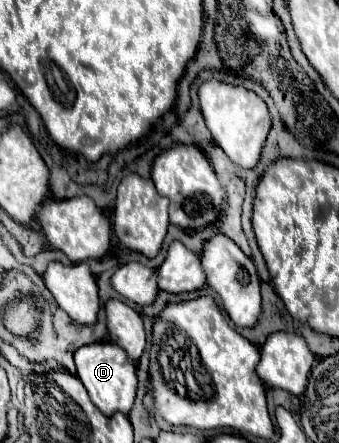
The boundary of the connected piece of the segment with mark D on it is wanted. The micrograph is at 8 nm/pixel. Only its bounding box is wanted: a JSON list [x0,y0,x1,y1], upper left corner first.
[75,342,137,416]

